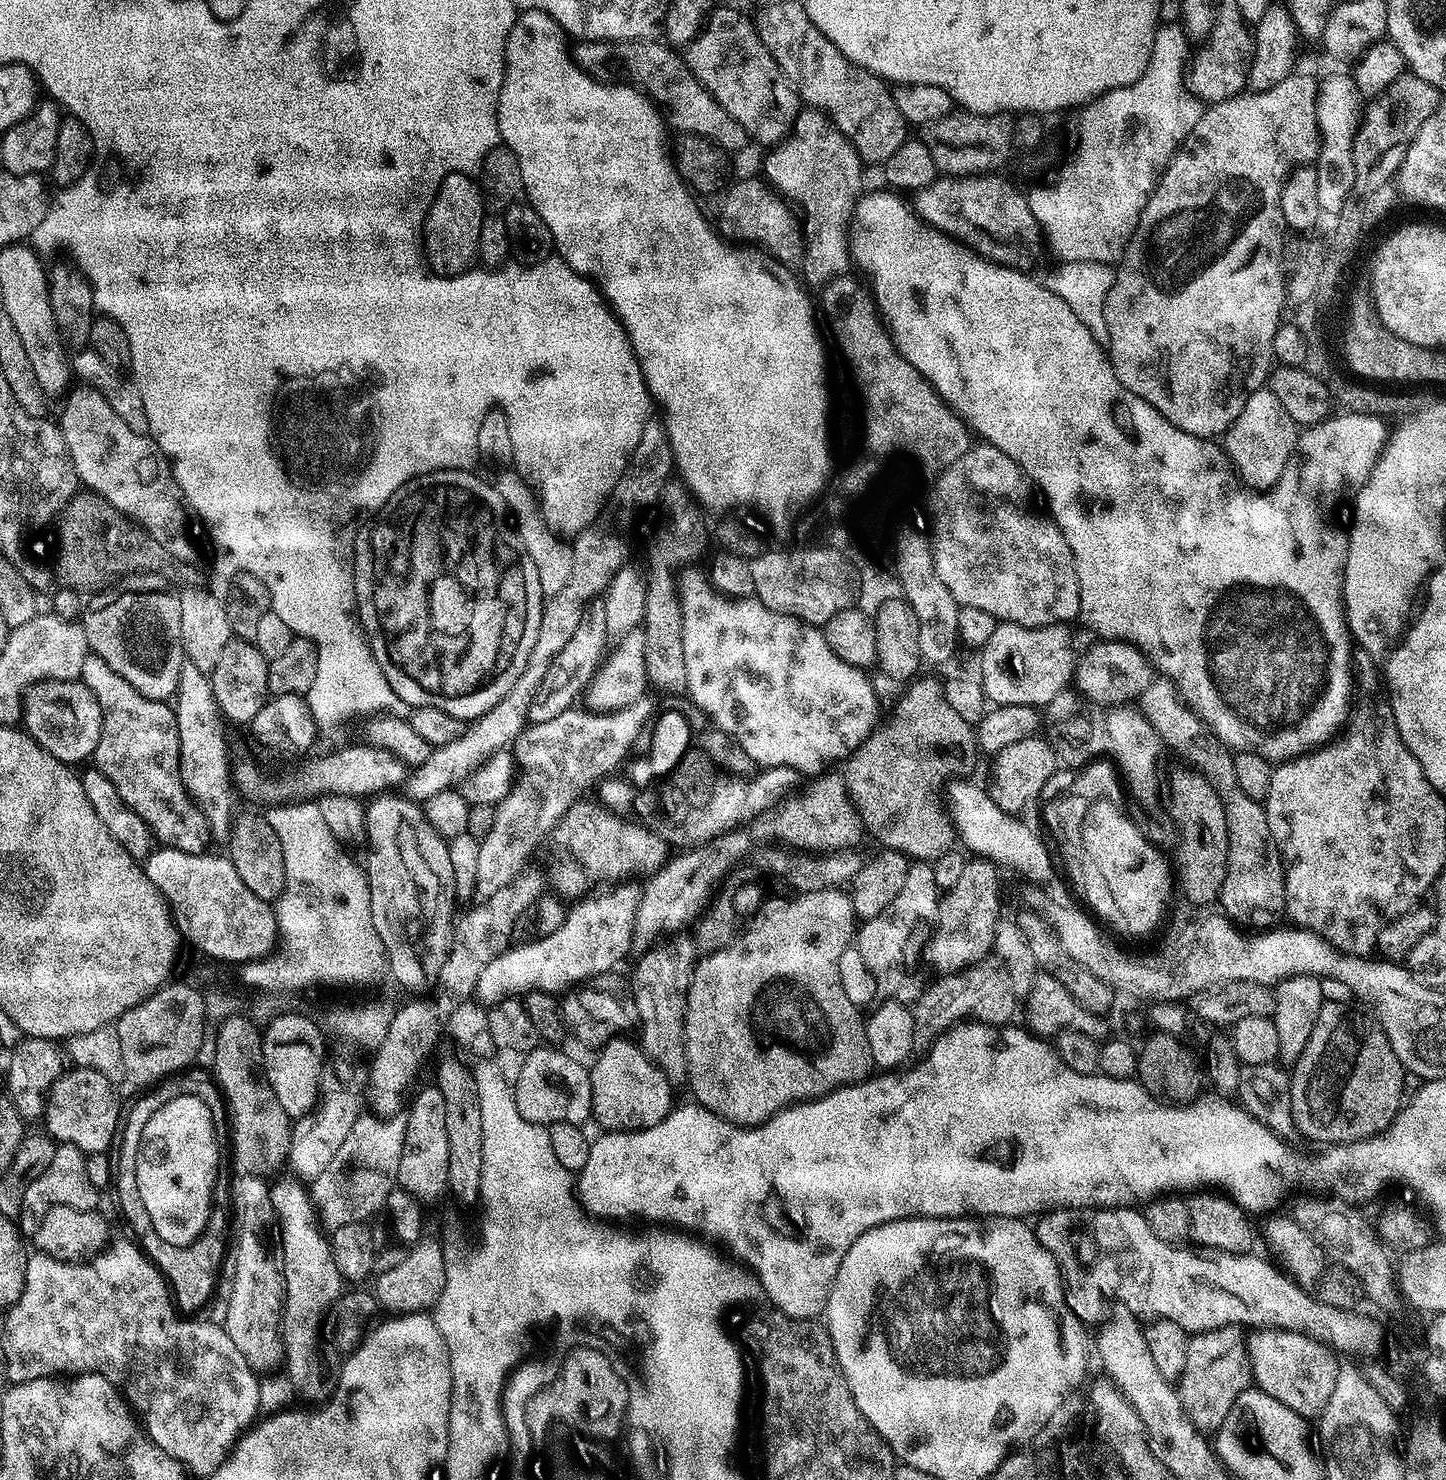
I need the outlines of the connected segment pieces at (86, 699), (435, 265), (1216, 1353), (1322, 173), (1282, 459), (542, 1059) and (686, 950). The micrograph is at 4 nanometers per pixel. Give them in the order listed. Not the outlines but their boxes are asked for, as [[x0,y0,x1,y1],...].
[[22,680,104,766],[424,172,486,278],[1178,1325,1253,1434],[1314,72,1362,216],[1222,386,1298,490],[514,1046,592,1125],[631,939,697,1086]]

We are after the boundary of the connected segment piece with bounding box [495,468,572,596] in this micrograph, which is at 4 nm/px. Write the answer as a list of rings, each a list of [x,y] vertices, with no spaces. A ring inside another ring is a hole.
[[[504,468],[496,478],[497,499],[508,511],[512,510],[516,525],[516,533],[520,539],[520,544],[529,554],[534,562],[535,570],[538,571],[539,585],[546,596],[551,596],[562,590],[570,576],[572,568],[571,547],[556,533],[549,531],[544,517],[540,513],[539,499],[535,489],[521,474],[514,468]]]

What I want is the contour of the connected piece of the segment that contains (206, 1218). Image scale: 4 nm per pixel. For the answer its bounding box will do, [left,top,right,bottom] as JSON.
[136,1096,221,1248]

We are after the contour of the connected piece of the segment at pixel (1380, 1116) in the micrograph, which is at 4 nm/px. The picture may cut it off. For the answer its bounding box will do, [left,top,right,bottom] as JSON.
[1290,1000,1406,1146]

